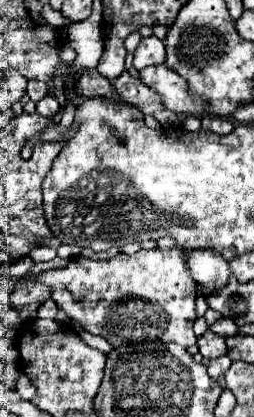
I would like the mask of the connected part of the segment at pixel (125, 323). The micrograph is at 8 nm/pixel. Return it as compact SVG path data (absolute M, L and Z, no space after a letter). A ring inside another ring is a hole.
M155 247L149 251L141 249L135 255L115 255L113 259L107 259L107 261L77 257L69 261L69 265L63 269L49 269L29 279L49 285L51 299L69 319L77 321L85 331L105 337L113 347L123 347L123 345L143 343L143 341L161 341L161 343L173 341L183 347L189 347L197 343L193 335L197 285L191 279L183 257L185 257L185 251L175 247L173 249Z

